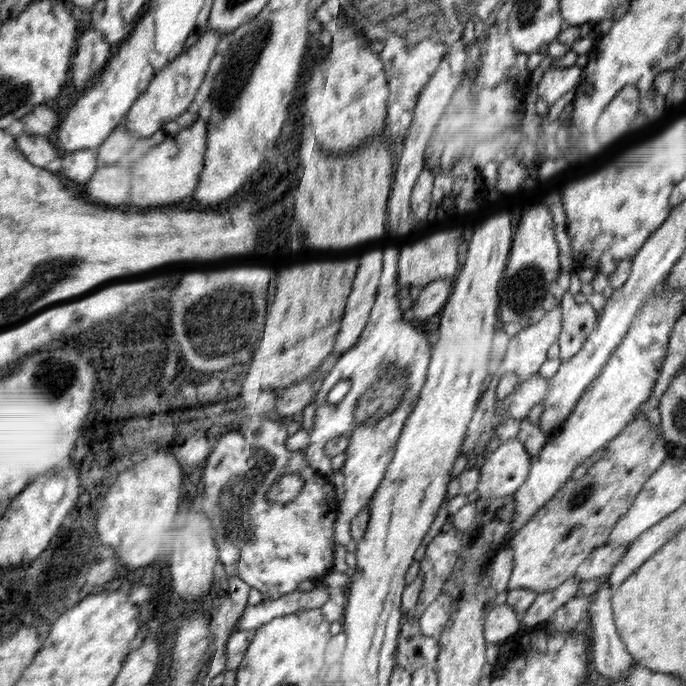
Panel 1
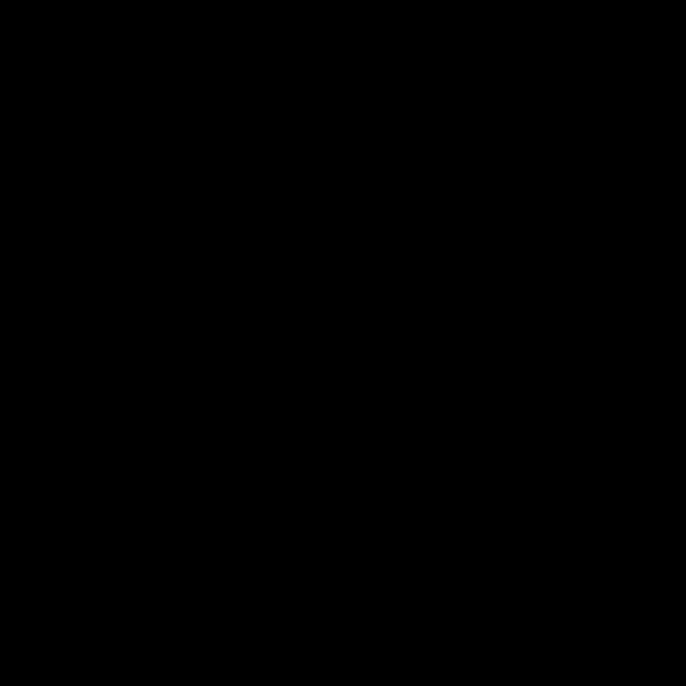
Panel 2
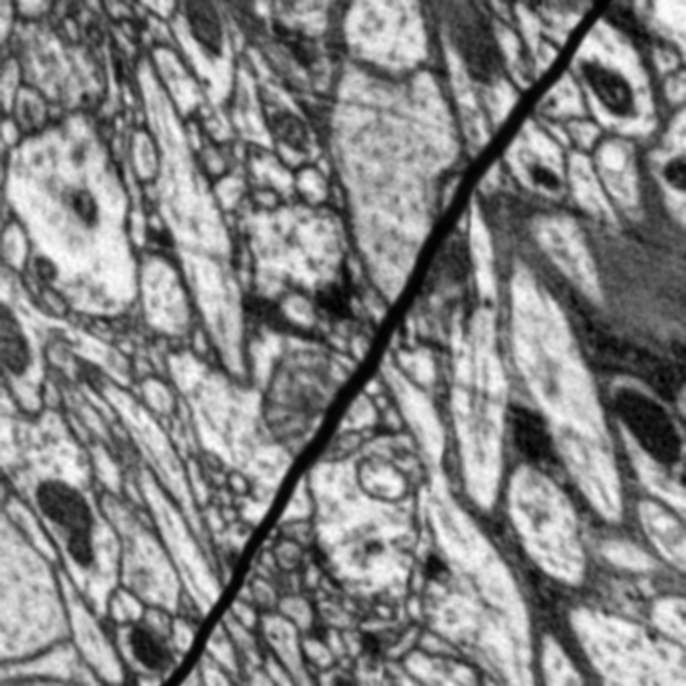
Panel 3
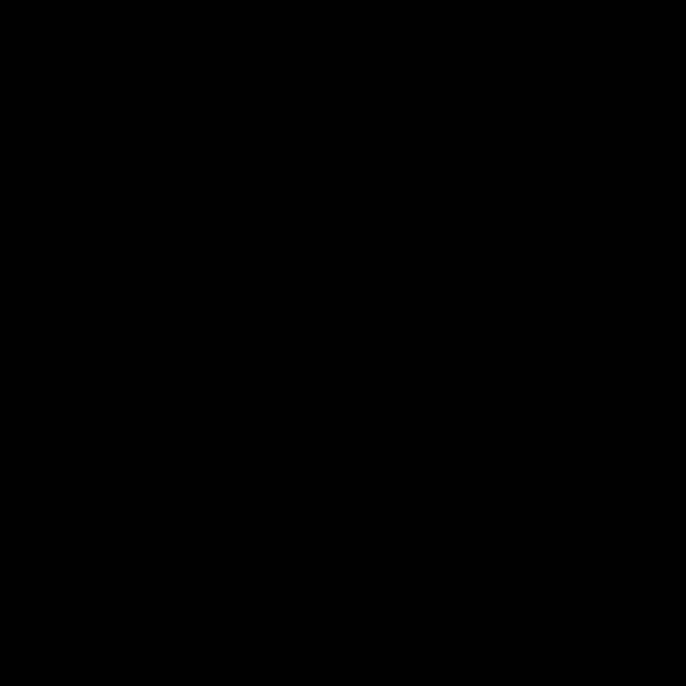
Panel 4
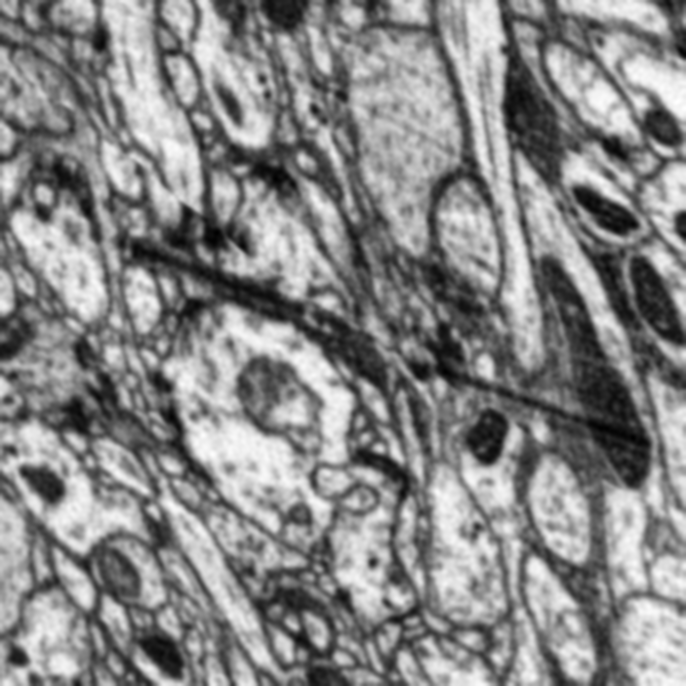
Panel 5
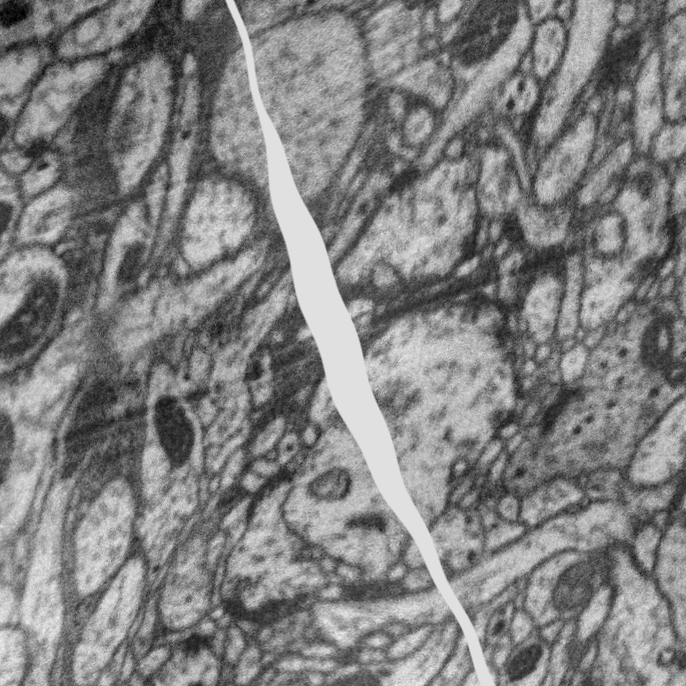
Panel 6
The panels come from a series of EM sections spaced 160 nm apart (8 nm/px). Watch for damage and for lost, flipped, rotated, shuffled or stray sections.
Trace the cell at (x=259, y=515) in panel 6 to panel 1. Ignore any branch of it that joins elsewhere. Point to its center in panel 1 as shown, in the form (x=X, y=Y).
(x=276, y=544)

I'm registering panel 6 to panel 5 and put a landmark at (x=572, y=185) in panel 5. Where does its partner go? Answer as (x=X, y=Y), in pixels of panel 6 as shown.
(x=105, y=179)

